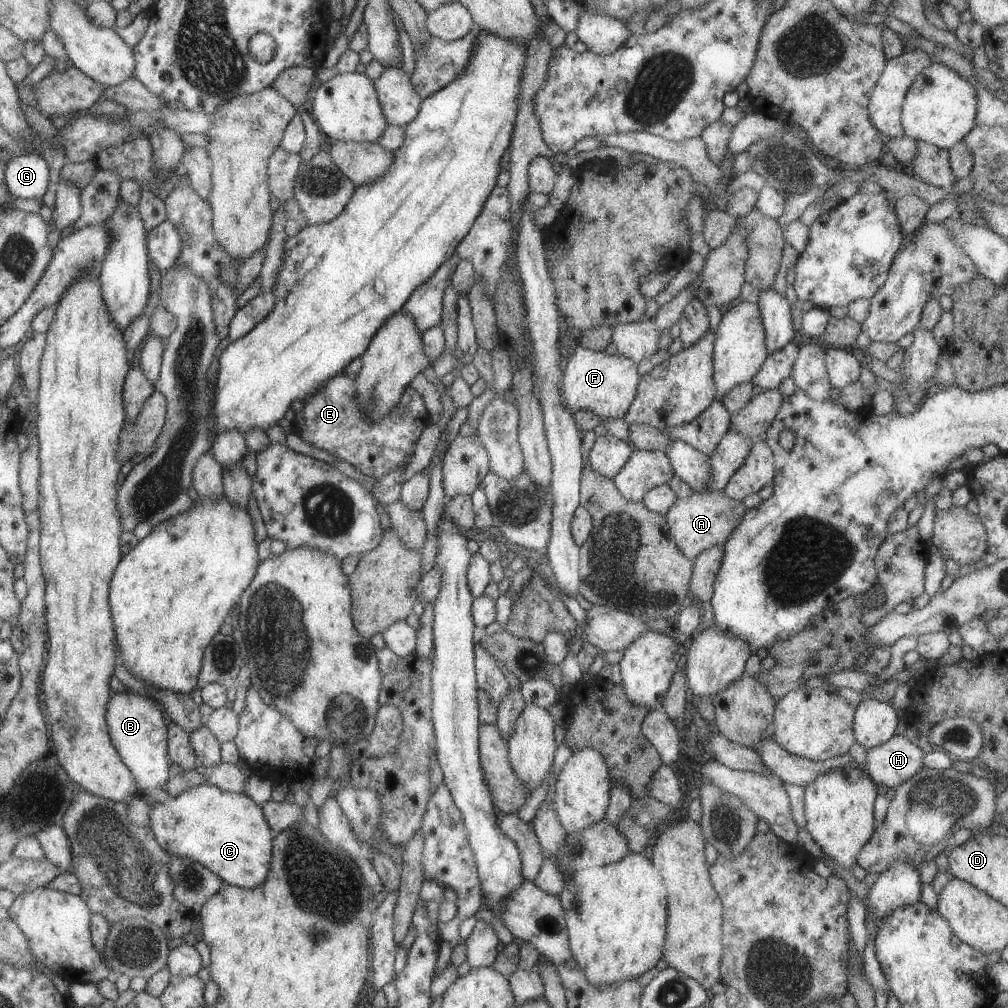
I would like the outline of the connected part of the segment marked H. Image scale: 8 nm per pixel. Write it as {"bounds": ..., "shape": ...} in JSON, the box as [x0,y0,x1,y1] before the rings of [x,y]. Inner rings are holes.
{"bounds":[863,735,925,789],"shape":[[[893,735],[887,742],[865,751],[863,771],[877,785],[894,789],[903,781],[910,784],[925,773],[924,753],[905,737]]]}

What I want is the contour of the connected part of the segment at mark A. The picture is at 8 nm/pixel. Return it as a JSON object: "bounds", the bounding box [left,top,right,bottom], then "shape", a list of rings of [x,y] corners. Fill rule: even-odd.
{"bounds":[664,491,746,560],"shape":[[[722,491],[693,493],[689,497],[676,499],[664,514],[669,532],[677,548],[693,560],[702,550],[712,546],[721,546],[741,520],[746,508],[737,500],[729,500]]]}

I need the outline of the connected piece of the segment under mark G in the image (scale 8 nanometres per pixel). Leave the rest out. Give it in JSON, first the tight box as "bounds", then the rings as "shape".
{"bounds":[3,152,48,199],"shape":[[[37,152],[15,155],[4,164],[3,182],[9,194],[21,199],[39,199],[47,190],[48,167]]]}

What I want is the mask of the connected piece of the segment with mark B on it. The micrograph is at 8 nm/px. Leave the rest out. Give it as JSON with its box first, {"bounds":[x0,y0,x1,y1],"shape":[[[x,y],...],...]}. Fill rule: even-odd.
{"bounds":[106,689,169,792],"shape":[[[128,689],[110,694],[106,707],[107,733],[117,755],[134,777],[138,792],[159,789],[169,778],[167,734],[164,714],[150,697],[133,694]]]}

